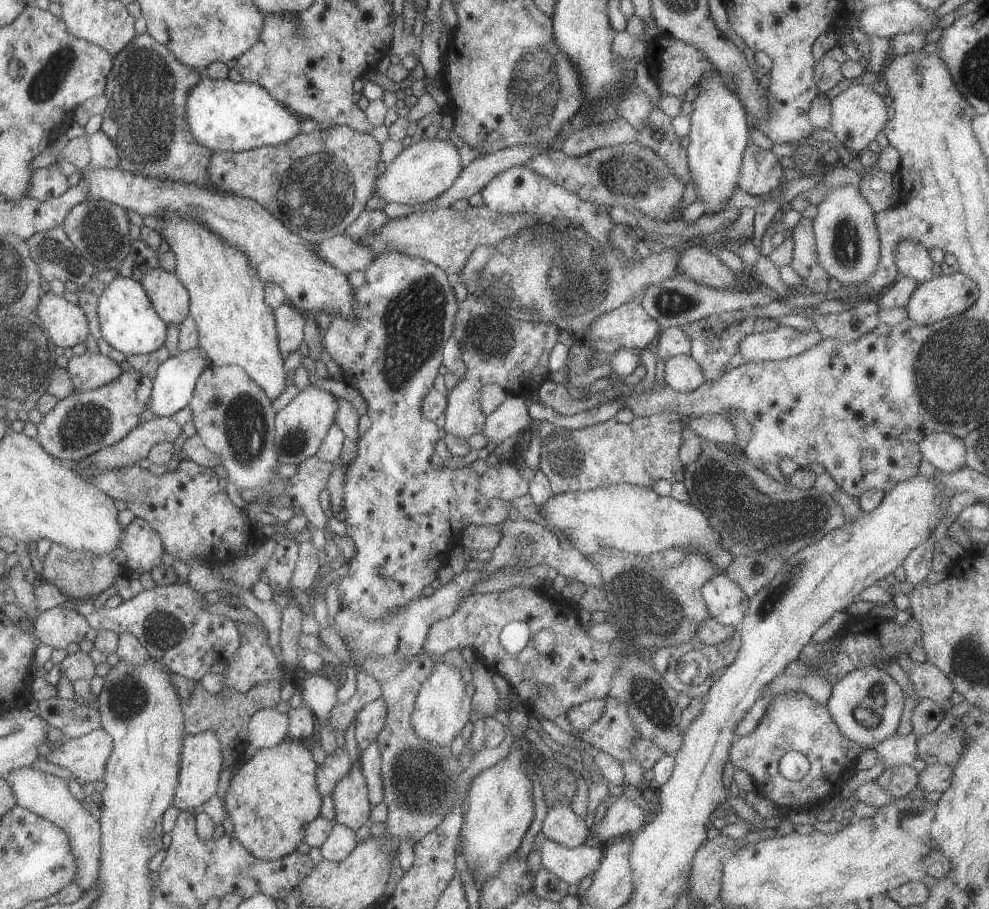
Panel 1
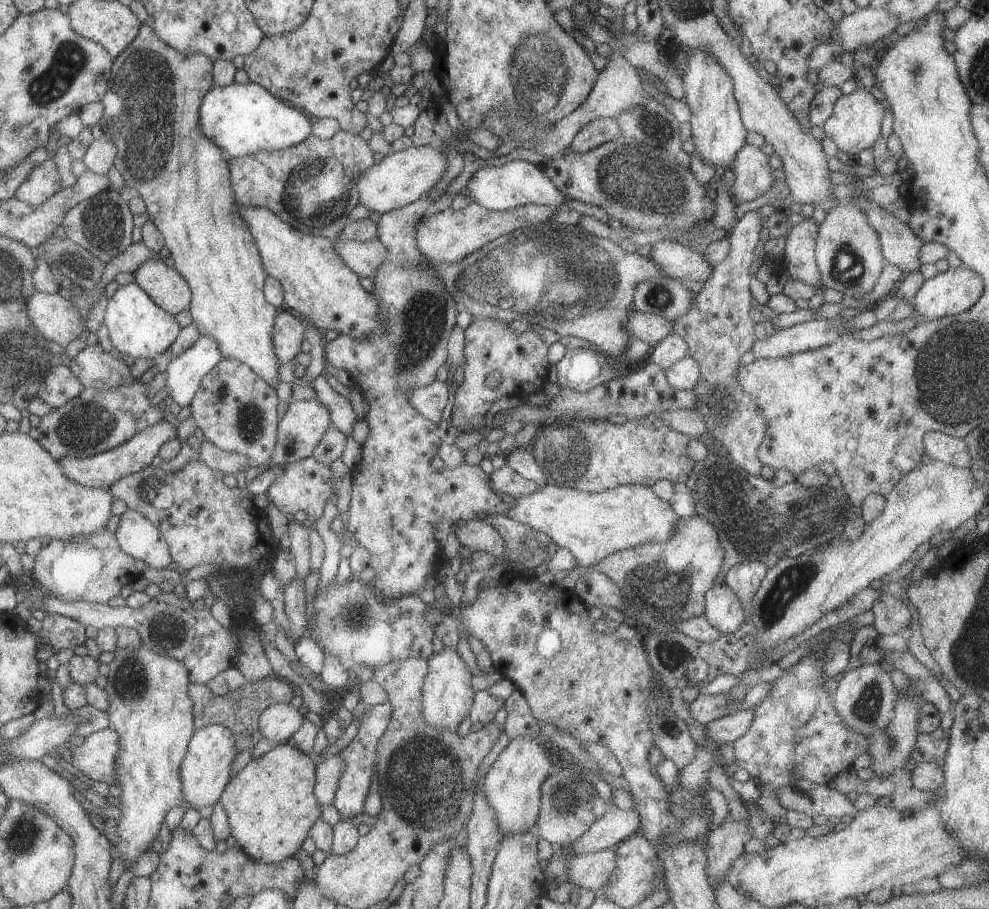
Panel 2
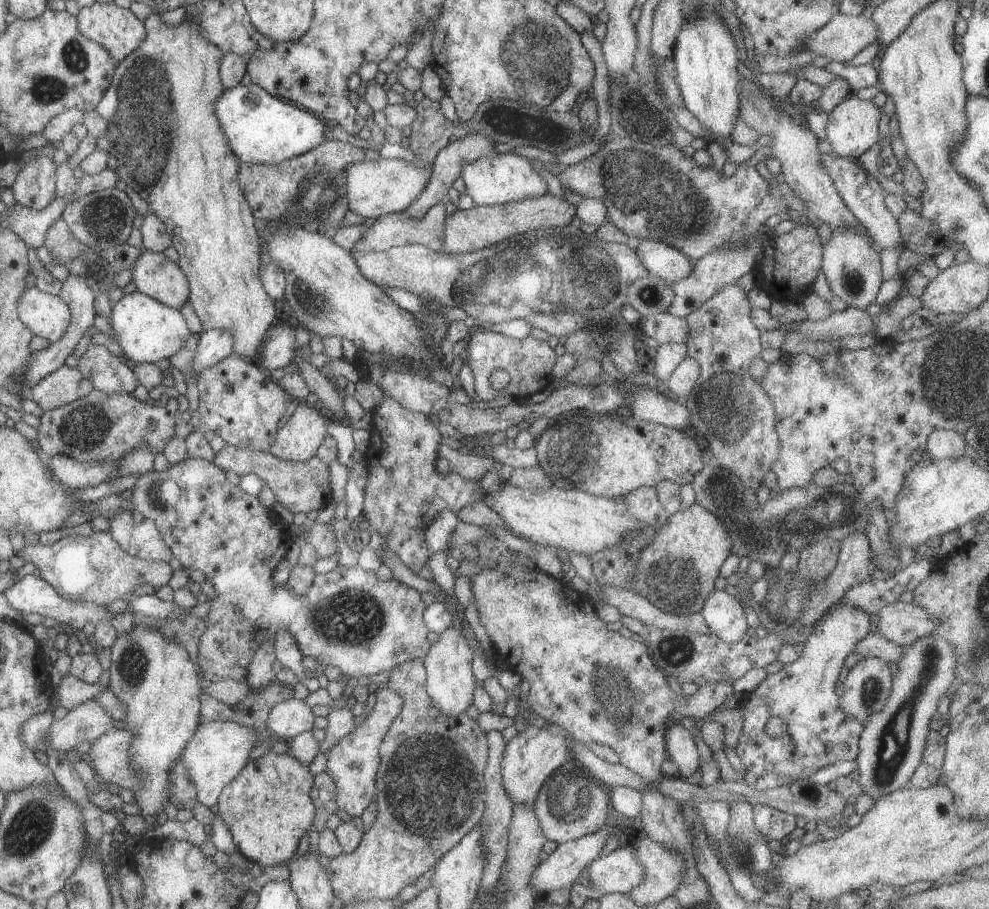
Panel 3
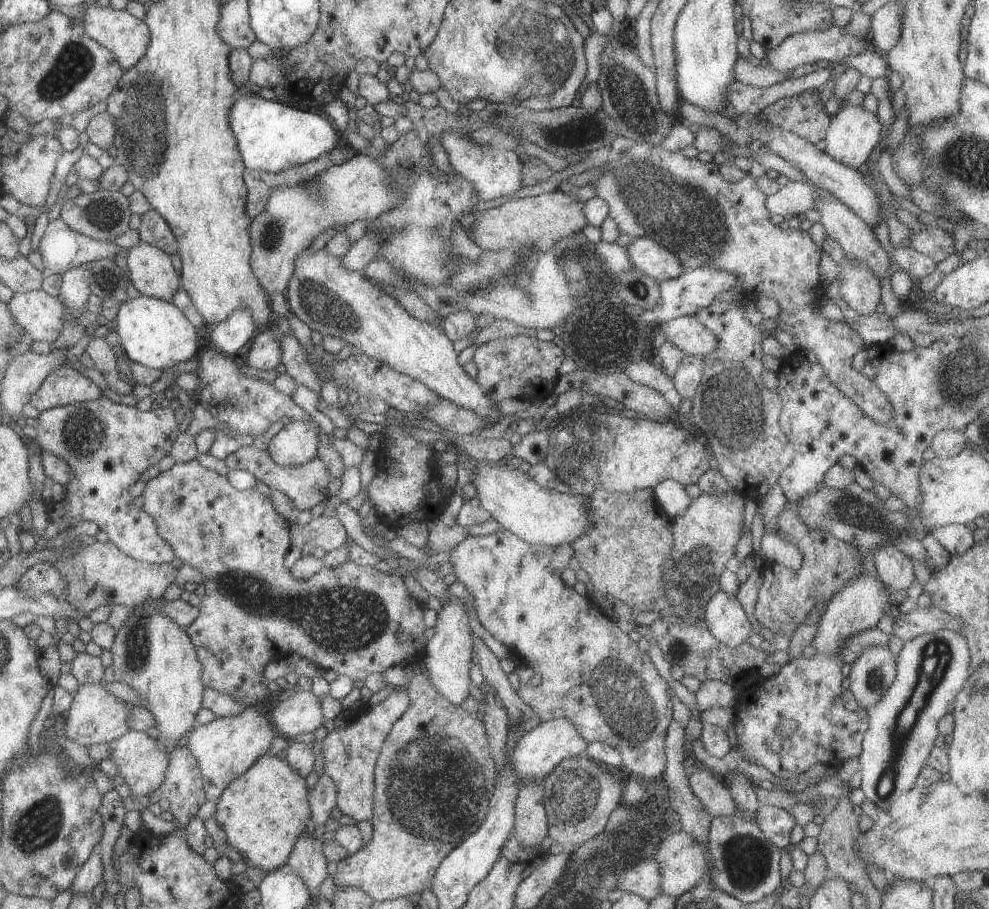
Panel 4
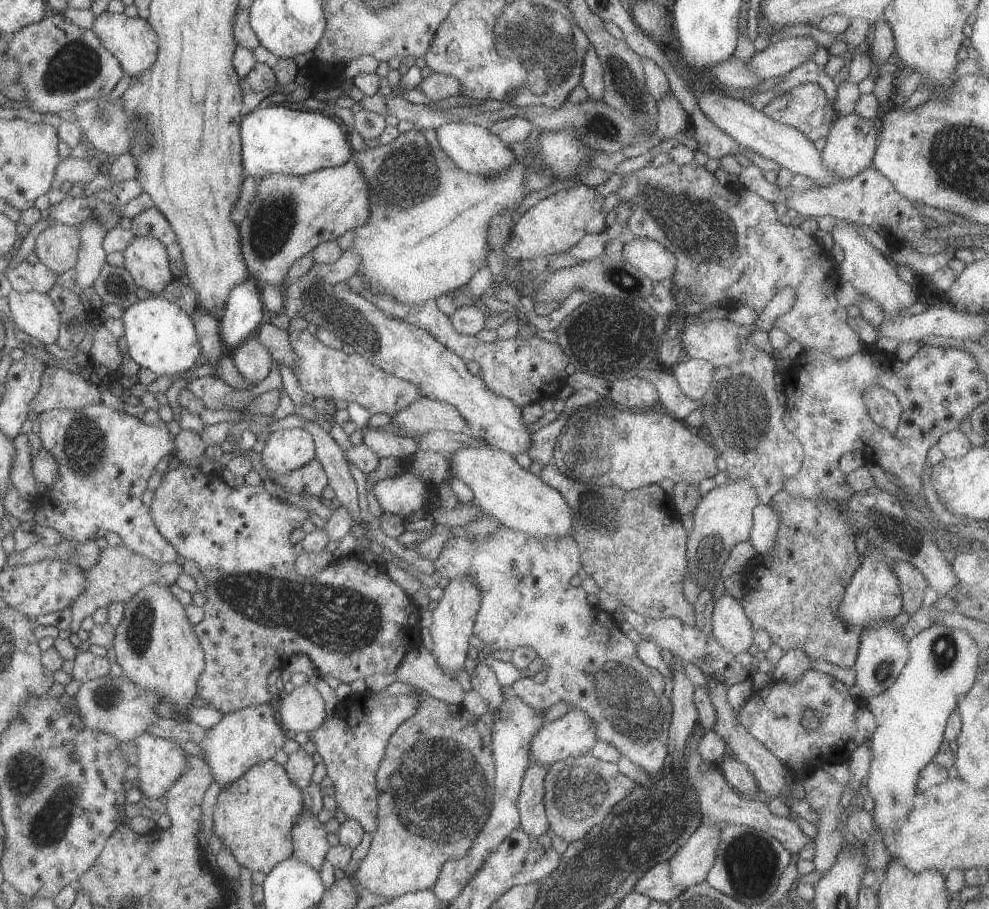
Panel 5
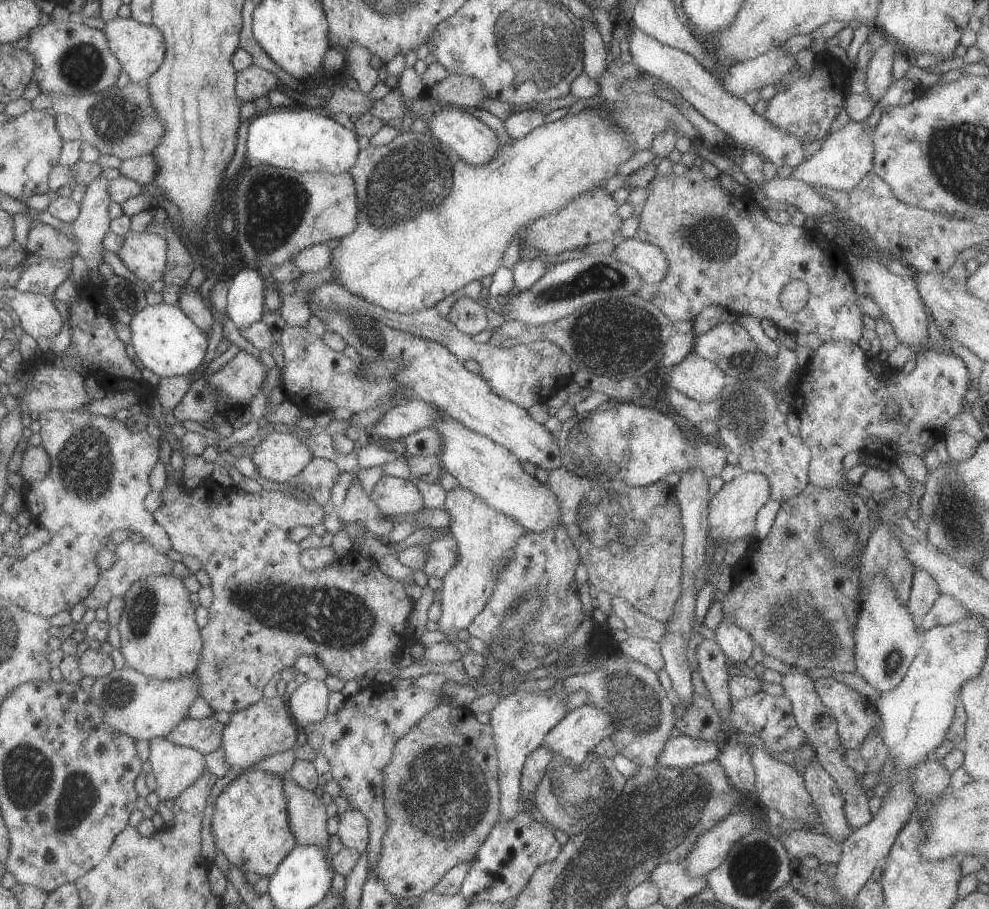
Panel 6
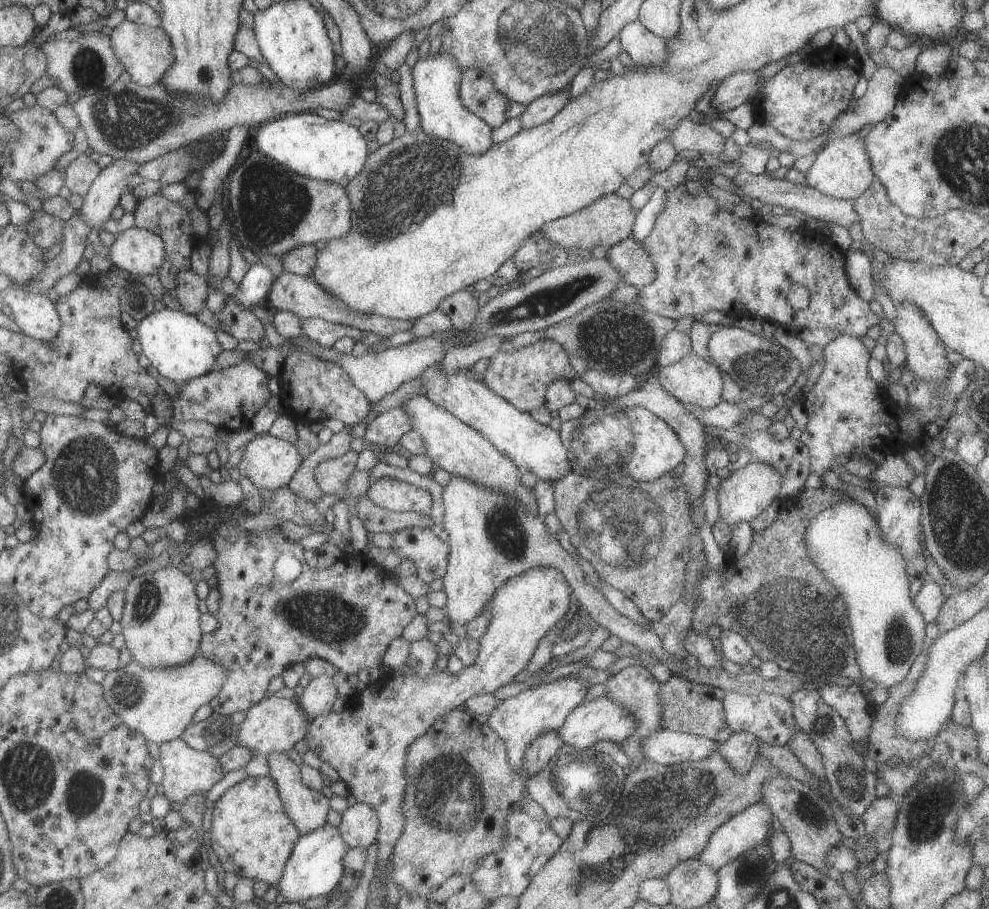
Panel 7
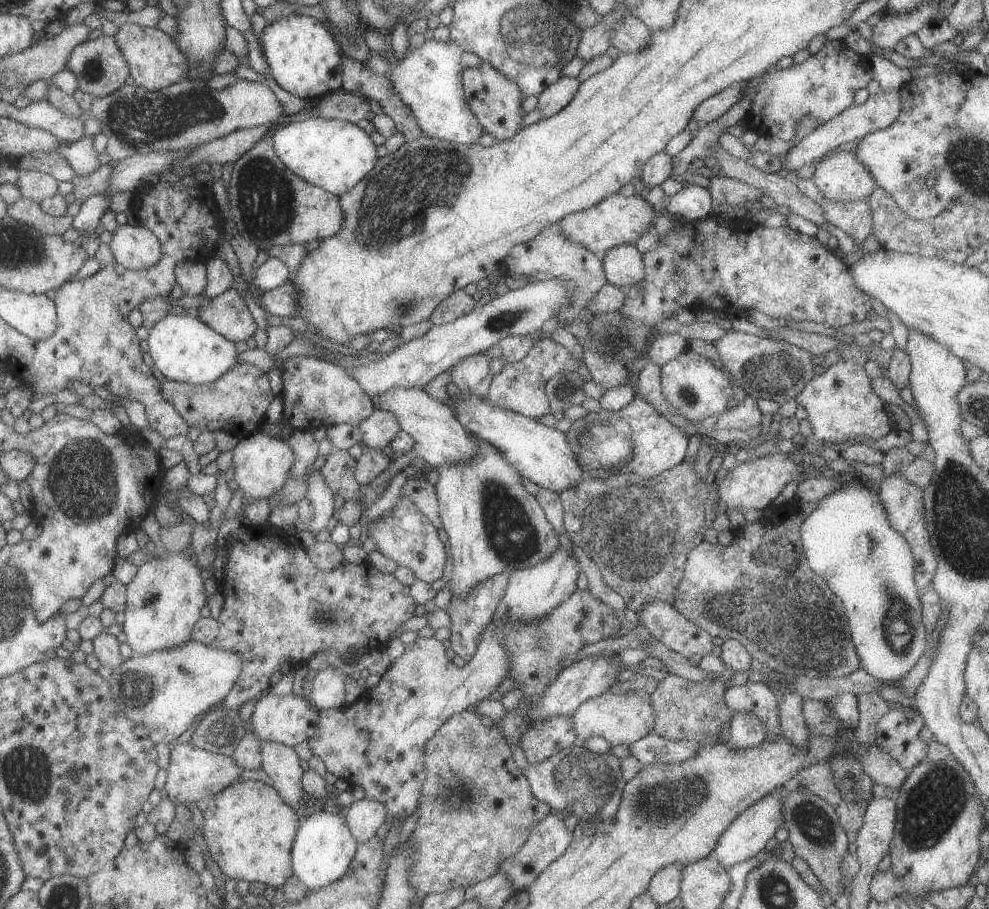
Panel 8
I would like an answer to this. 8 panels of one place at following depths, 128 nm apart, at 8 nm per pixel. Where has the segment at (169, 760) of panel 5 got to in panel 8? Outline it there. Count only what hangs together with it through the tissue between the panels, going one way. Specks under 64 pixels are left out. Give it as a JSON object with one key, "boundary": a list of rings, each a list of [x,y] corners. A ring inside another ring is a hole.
{"boundary":[[[173,742],[171,749],[165,789],[169,798],[177,804],[184,802],[195,804],[202,798],[212,798],[218,792],[222,792],[228,785],[238,783],[244,771],[234,762],[232,756],[214,754],[195,747],[192,743]]]}

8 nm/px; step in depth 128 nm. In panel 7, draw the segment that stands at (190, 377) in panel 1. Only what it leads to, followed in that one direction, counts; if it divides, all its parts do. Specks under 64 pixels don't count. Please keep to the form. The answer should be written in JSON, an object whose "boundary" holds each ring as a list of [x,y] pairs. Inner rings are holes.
{"boundary":[[[259,261],[248,269],[233,298],[242,308],[251,310],[252,306],[263,304],[275,280],[274,272]]]}

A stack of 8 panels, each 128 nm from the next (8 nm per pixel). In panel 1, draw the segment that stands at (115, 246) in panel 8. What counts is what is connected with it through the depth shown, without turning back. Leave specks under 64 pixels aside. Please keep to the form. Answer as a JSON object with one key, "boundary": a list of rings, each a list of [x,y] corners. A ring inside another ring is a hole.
{"boundary":[[[152,268],[141,280],[158,316],[166,324],[182,324],[189,315],[188,290],[173,270]]]}

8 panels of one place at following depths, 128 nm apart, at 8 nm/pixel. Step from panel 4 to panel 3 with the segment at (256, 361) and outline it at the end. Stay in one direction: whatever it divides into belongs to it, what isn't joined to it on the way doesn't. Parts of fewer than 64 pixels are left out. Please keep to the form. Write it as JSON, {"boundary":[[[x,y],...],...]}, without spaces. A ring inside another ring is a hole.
{"boundary":[[[278,324],[269,330],[257,361],[265,371],[284,368],[292,362],[300,347],[296,342],[295,329],[290,324]]]}

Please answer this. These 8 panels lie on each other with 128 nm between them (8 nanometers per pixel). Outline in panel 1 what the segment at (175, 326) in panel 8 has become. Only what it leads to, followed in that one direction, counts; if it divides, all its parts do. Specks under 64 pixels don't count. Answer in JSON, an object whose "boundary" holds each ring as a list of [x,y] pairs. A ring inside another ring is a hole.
{"boundary":[[[119,275],[99,296],[98,318],[103,339],[124,354],[150,354],[164,346],[168,324],[158,316],[141,282]]]}

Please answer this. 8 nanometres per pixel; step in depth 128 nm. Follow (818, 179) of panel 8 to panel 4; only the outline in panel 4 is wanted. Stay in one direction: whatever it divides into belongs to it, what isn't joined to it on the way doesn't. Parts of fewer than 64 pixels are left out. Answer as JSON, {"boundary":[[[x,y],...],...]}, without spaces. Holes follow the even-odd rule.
{"boundary":[[[842,104],[836,115],[831,117],[830,126],[828,127],[825,140],[825,151],[840,164],[846,164],[854,170],[863,171],[870,161],[870,155],[874,148],[878,146],[881,135],[881,125],[878,116],[868,112],[862,105]]]}

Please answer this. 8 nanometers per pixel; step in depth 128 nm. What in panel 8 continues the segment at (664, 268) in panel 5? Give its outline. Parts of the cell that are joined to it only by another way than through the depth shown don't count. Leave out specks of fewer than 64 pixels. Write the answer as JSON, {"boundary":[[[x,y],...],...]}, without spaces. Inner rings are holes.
{"boundary":[[[622,245],[607,250],[602,256],[605,279],[617,287],[628,287],[644,280],[644,259],[637,245]]]}

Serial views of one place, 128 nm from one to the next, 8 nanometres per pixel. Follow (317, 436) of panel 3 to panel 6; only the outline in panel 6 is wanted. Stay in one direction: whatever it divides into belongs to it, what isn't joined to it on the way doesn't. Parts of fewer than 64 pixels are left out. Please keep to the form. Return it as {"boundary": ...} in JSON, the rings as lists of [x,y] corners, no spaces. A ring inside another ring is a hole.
{"boundary":[[[272,431],[250,458],[263,478],[279,483],[293,483],[296,476],[313,460],[314,450],[290,431]]]}

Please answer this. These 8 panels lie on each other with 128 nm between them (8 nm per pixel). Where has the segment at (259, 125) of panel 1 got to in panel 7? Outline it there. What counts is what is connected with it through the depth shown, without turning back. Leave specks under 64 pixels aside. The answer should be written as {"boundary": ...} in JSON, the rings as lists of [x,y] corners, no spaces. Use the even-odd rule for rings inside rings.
{"boundary":[[[311,111],[264,122],[254,134],[253,146],[298,175],[340,186],[350,184],[368,160],[368,141],[359,128],[344,120],[327,120]]]}

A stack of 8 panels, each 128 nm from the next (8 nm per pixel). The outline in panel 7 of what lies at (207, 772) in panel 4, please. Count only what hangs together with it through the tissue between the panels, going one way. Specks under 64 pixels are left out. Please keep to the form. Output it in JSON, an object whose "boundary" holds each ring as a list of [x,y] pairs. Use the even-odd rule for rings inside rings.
{"boundary":[[[274,695],[263,698],[246,712],[246,720],[239,725],[238,744],[254,754],[267,756],[272,752],[288,752],[295,744],[306,738],[312,718],[302,710],[295,699],[279,698]]]}

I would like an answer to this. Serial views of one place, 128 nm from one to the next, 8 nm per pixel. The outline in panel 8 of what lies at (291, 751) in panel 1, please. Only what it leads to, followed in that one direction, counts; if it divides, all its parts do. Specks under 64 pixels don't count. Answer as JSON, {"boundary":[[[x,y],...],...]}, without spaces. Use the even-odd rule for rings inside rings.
{"boundary":[[[250,779],[246,782],[228,785],[211,799],[203,811],[202,833],[210,855],[214,862],[220,866],[226,878],[262,883],[274,889],[284,886],[288,882],[288,878],[294,874],[291,855],[292,844],[302,821],[301,816],[280,798],[273,786],[265,784],[264,781]]]}

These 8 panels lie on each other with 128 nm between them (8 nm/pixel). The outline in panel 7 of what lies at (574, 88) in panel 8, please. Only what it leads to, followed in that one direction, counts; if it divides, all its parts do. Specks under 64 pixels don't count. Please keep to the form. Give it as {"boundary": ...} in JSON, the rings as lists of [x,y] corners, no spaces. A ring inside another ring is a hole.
{"boundary":[[[570,84],[560,92],[544,94],[540,98],[536,98],[529,104],[526,111],[520,115],[521,128],[528,130],[528,128],[550,122],[550,119],[554,118],[568,104],[569,100]]]}

